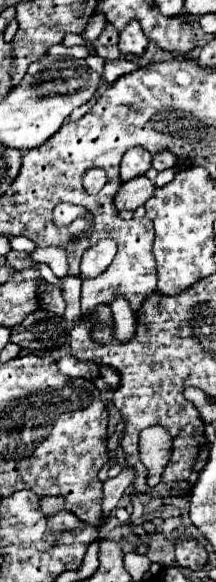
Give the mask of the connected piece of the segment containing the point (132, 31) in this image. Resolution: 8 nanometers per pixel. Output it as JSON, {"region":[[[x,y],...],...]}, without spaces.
{"region":[[[129,23],[127,29],[121,31],[121,39],[119,39],[119,49],[123,55],[135,55],[141,57],[147,49],[147,37],[141,33],[141,25],[137,23]]]}

